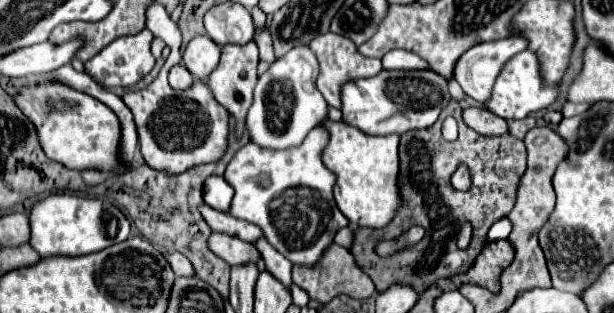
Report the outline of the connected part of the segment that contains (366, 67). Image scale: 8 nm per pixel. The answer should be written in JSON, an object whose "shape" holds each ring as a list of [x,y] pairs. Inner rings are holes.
{"shape":[[[327,32],[327,34],[319,34],[315,36],[315,40],[311,40],[311,50],[317,54],[317,60],[321,64],[321,72],[319,72],[319,78],[317,78],[317,90],[323,94],[325,102],[329,106],[335,106],[339,108],[341,106],[341,98],[339,98],[339,92],[341,92],[341,86],[347,82],[347,80],[355,80],[355,78],[369,78],[369,76],[375,76],[379,74],[383,68],[381,68],[381,60],[379,58],[367,58],[363,54],[357,52],[357,46],[341,36],[341,34],[333,34],[333,32]]]}

